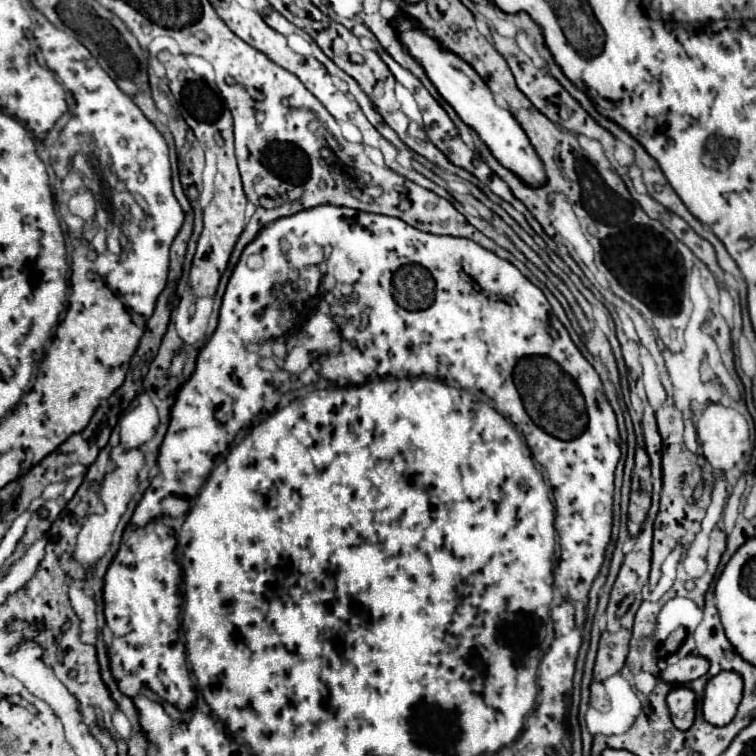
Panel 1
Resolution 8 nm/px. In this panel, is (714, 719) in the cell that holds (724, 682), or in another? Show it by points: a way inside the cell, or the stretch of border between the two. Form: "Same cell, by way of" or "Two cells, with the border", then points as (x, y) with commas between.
Same cell, by way of (720, 701)

